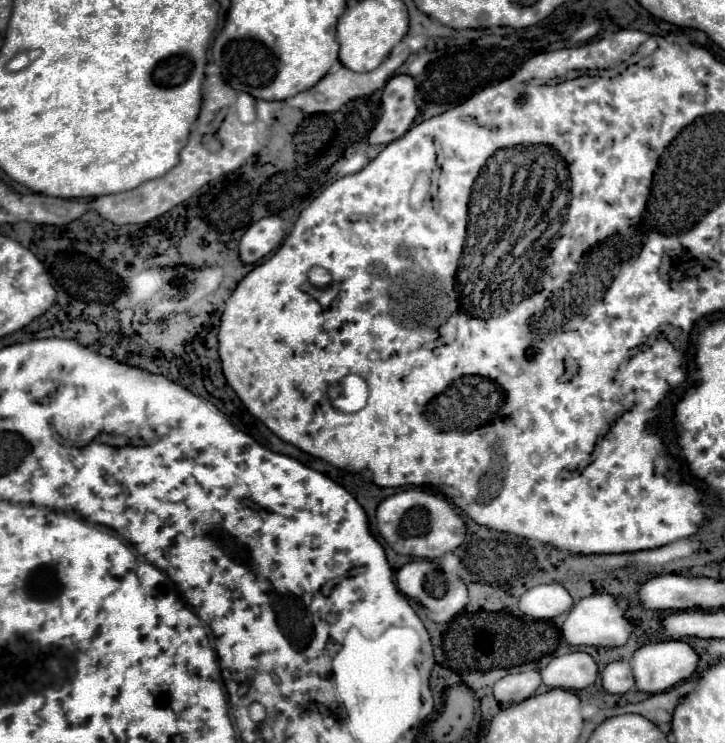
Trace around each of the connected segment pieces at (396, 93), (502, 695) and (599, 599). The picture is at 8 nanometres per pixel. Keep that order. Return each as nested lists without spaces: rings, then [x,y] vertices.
[[[396,74],[388,80],[382,92],[384,114],[378,126],[368,136],[370,144],[374,146],[390,144],[410,128],[412,120],[418,114],[418,108],[414,104],[414,94],[416,94],[416,82],[412,76]]]
[[[538,670],[508,674],[494,684],[494,698],[498,702],[522,702],[534,696],[540,684],[542,684],[542,678]]]
[[[592,594],[572,606],[562,626],[564,640],[572,646],[624,646],[634,634],[636,626],[626,618],[622,602],[612,594]]]

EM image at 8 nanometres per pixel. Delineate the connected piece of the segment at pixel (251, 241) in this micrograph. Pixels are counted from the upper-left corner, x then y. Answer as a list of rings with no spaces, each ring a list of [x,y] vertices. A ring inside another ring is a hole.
[[[266,216],[252,224],[240,240],[240,258],[244,262],[258,262],[274,252],[284,240],[284,220],[280,216]]]

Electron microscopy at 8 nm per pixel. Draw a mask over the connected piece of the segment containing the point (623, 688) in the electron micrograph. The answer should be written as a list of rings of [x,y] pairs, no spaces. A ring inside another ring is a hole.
[[[626,660],[610,662],[602,672],[602,684],[612,694],[624,694],[634,688],[634,674]]]

